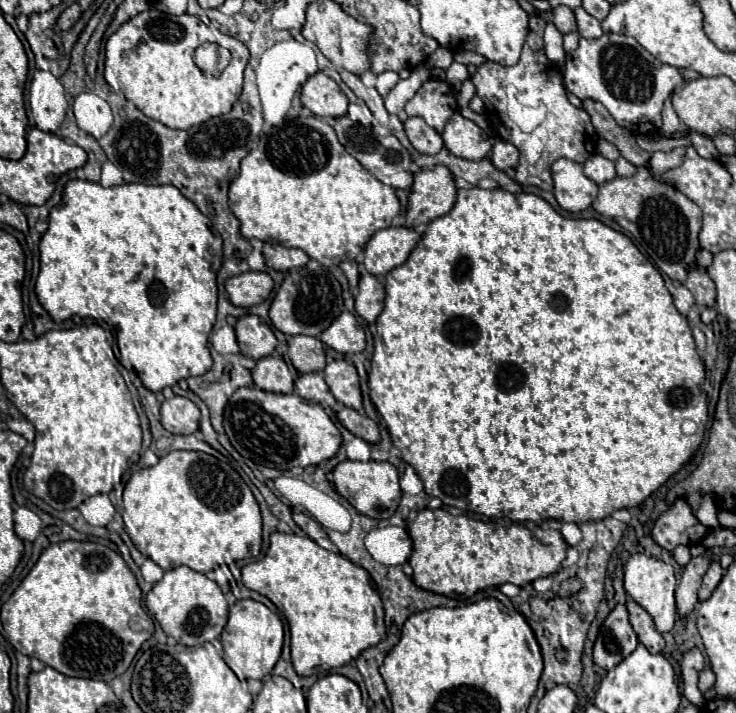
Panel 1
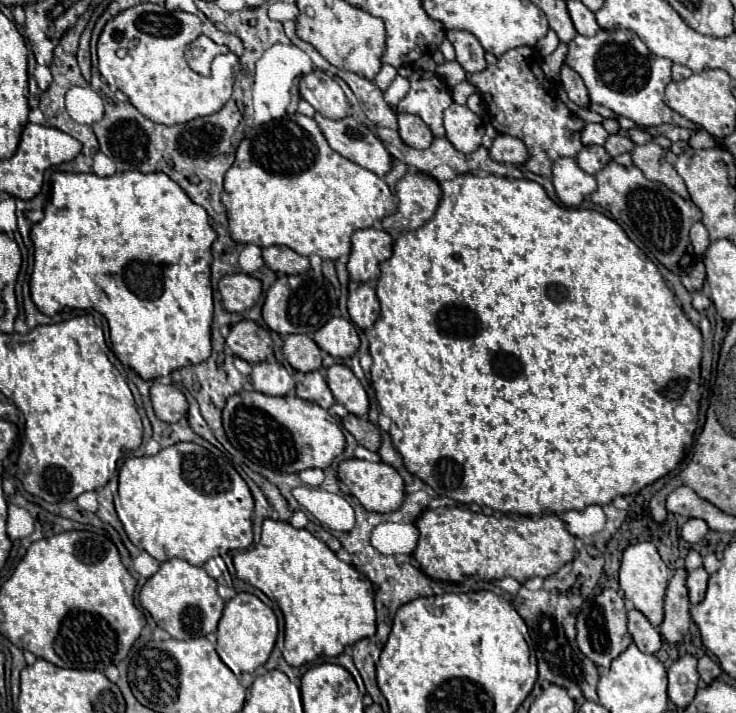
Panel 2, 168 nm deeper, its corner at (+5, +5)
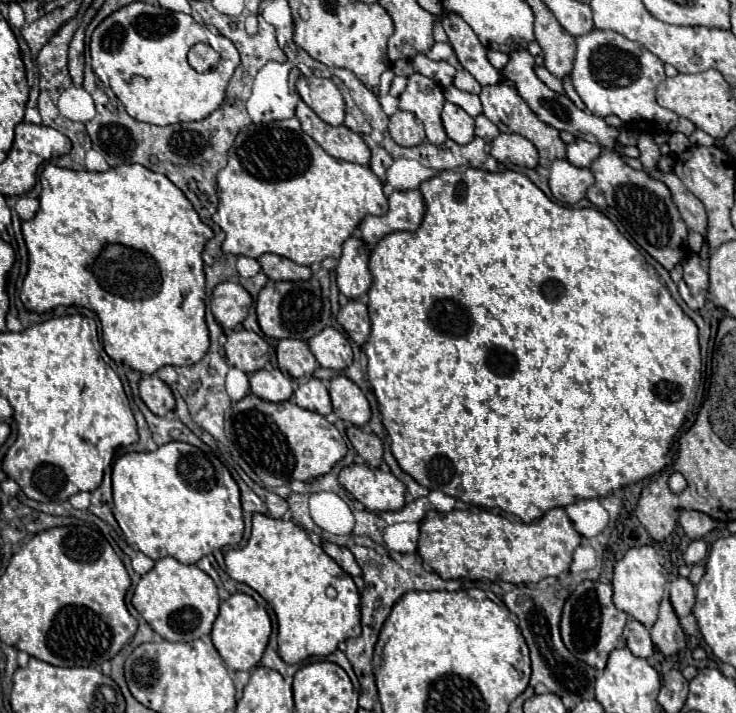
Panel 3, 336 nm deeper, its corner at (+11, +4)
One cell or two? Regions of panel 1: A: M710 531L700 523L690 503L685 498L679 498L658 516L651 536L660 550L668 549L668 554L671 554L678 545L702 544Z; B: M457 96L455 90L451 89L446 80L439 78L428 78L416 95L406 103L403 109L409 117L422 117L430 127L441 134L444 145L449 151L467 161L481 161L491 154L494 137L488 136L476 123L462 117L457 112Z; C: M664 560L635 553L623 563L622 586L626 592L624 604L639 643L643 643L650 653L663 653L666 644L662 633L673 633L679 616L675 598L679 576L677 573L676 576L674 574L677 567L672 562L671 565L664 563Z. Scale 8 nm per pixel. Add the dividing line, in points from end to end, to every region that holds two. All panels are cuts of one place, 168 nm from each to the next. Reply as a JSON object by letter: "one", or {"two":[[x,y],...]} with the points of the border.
{"A":"one","B":{"two":[[457,112],[446,122],[443,131],[440,133]]},"C":{"two":[[626,596],[631,596],[651,616],[655,628],[661,634]]}}

